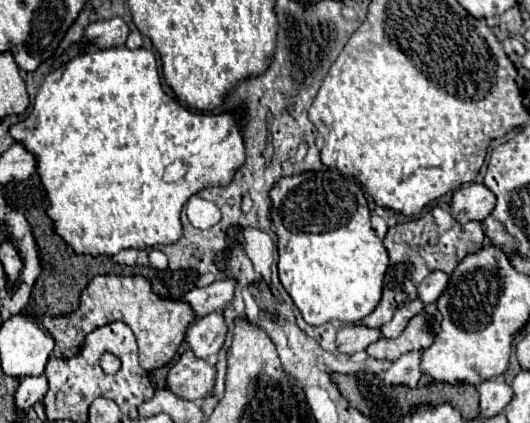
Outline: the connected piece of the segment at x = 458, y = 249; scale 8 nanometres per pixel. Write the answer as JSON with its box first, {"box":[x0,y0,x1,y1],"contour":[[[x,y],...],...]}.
{"box":[357,207,485,329],"contour":[[[433,207],[419,219],[411,219],[405,223],[399,223],[395,227],[389,227],[385,235],[385,247],[389,251],[389,269],[385,275],[385,285],[383,285],[383,299],[377,305],[377,309],[367,315],[363,321],[357,321],[357,325],[373,327],[379,329],[381,325],[389,323],[395,309],[407,301],[413,301],[417,297],[417,287],[419,283],[433,271],[441,269],[445,273],[453,273],[457,263],[471,253],[477,253],[483,245],[485,233],[479,221],[471,221],[467,225],[459,225],[449,211],[441,207]]]}

